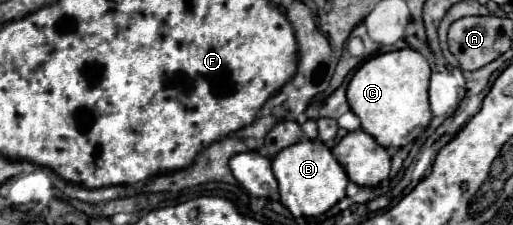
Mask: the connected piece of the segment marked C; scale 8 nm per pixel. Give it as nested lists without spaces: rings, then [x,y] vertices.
[[[415,49],[379,53],[367,59],[353,75],[347,87],[347,103],[367,131],[381,147],[401,149],[415,141],[433,119],[427,99],[431,69],[427,59]]]

